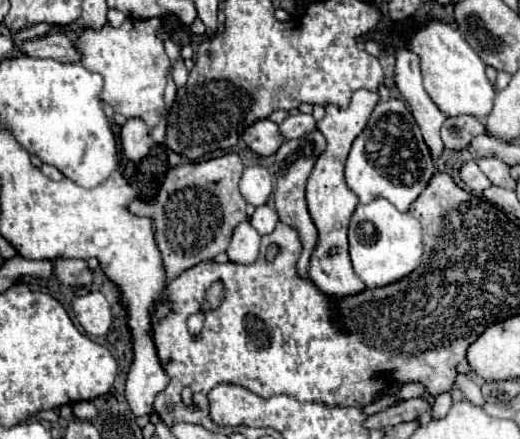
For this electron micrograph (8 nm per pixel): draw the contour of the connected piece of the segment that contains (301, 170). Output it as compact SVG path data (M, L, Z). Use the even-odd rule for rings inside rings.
M314 129L310 131L308 135L300 137L300 139L292 139L292 141L284 141L280 145L280 149L276 151L276 161L274 161L274 175L276 175L276 191L274 191L274 203L276 203L276 211L280 215L280 221L290 225L292 229L298 231L302 243L304 243L304 251L298 259L298 275L306 277L308 273L308 257L312 255L316 243L318 243L318 229L308 213L308 207L306 207L306 199L304 199L304 185L306 185L306 179L318 159L318 155L324 151L326 147L326 139L324 135Z

